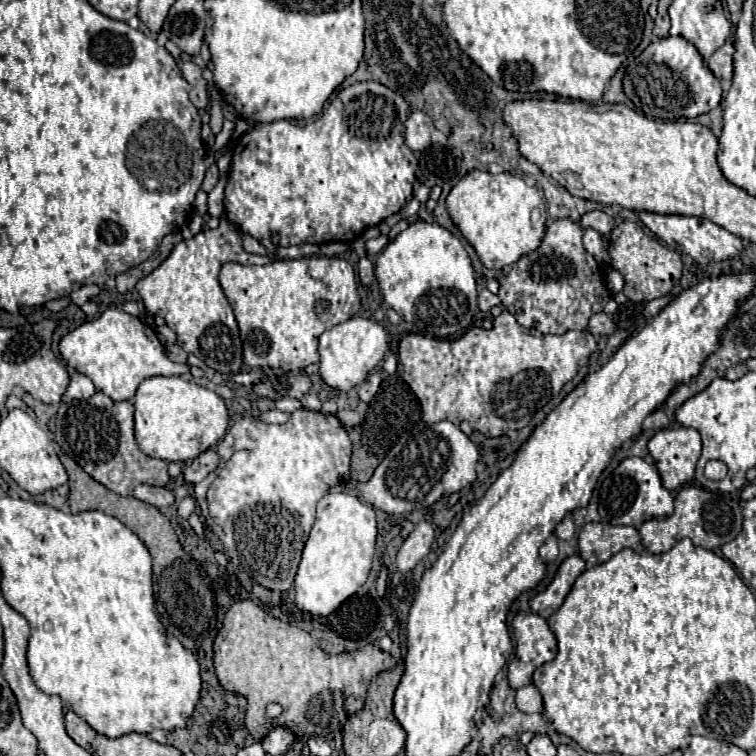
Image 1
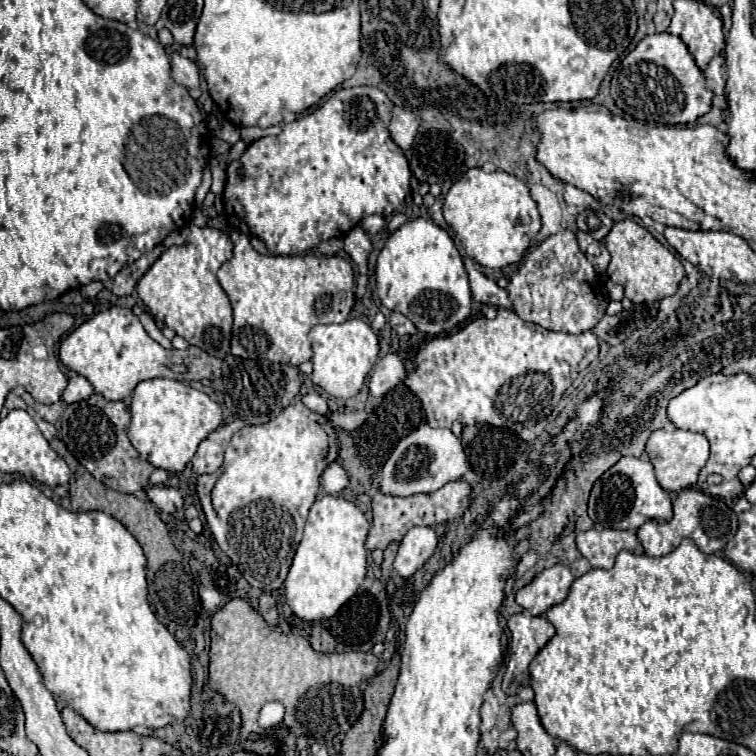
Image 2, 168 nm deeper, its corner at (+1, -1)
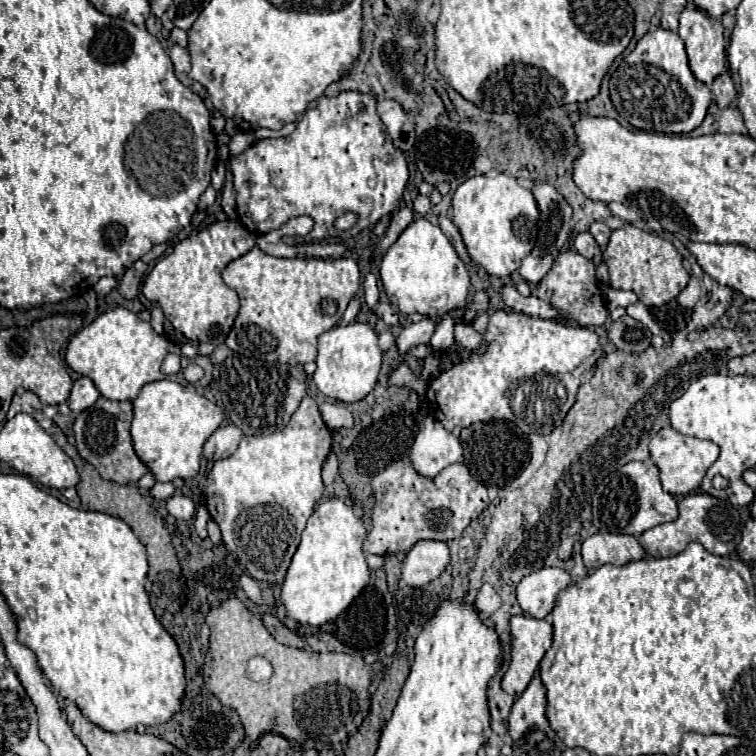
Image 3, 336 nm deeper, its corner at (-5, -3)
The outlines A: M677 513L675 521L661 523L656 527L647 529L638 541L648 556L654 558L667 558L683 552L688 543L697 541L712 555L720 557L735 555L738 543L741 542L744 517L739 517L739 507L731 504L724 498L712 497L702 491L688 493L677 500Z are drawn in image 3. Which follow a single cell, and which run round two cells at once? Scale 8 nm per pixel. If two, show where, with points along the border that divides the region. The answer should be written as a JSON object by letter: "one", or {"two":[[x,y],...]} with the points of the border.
{"A":"one"}

